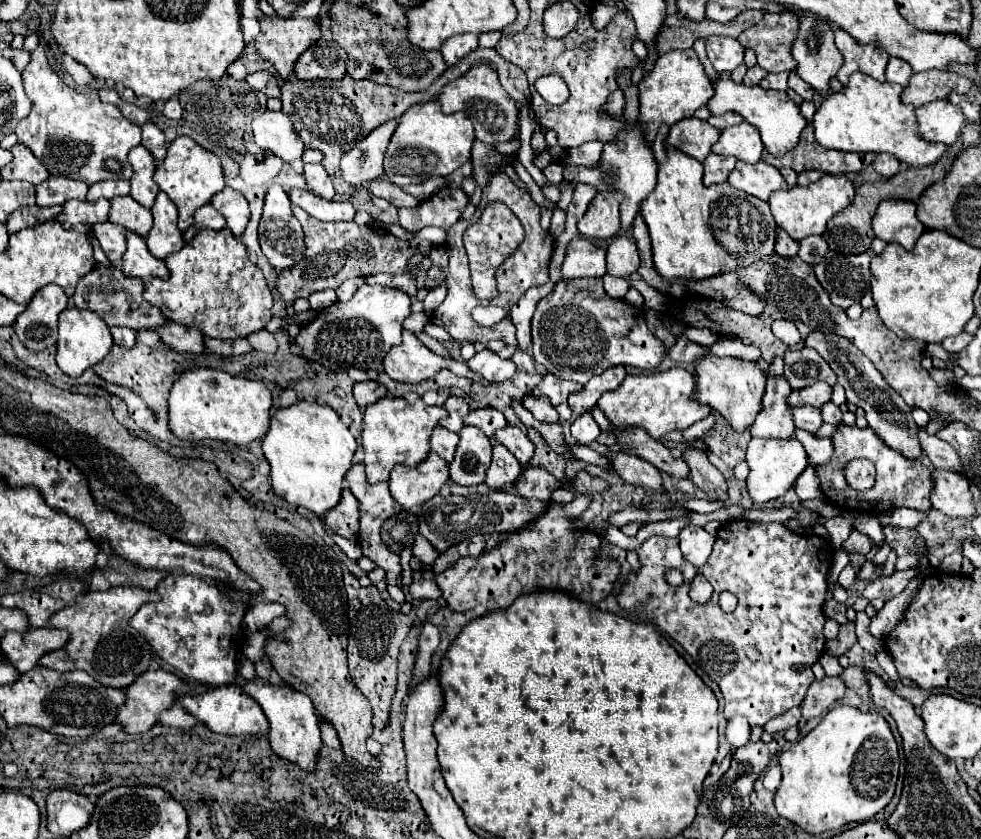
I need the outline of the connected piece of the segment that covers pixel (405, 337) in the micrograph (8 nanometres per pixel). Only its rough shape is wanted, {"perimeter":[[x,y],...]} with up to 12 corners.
{"perimeter":[[412,332],[384,358],[396,382],[418,384],[448,368]]}

